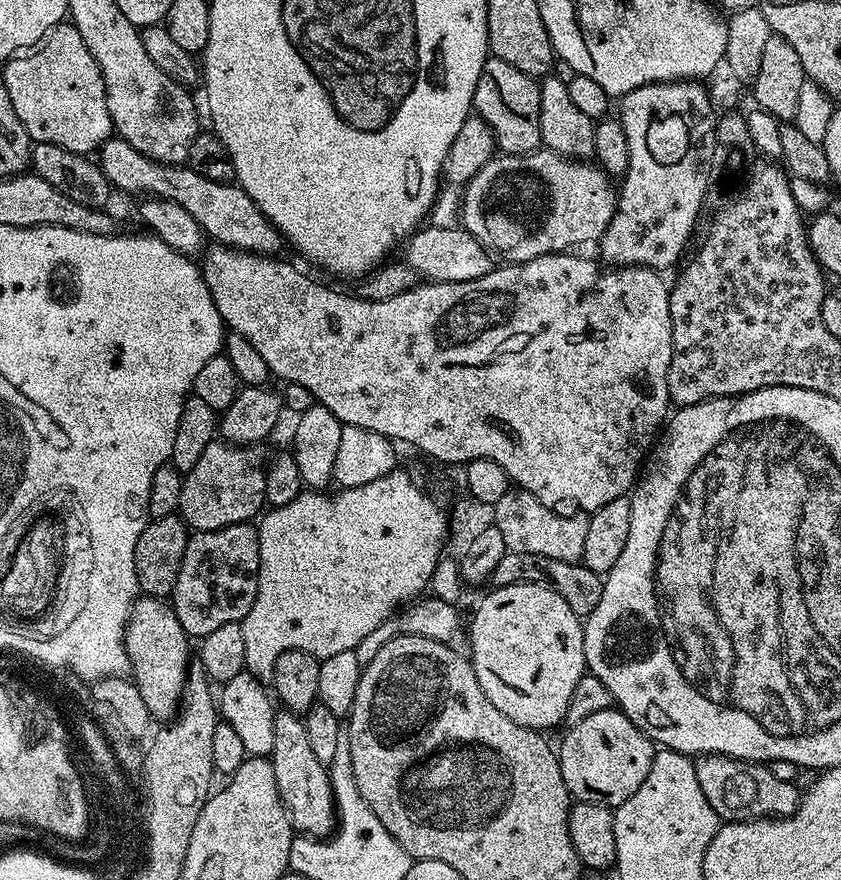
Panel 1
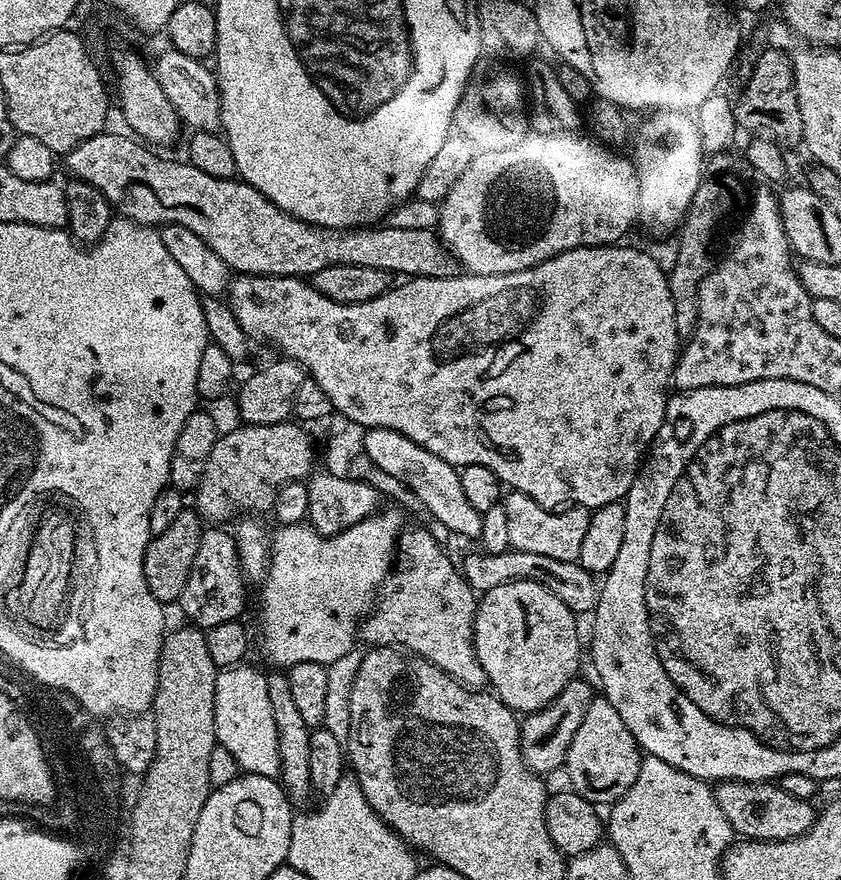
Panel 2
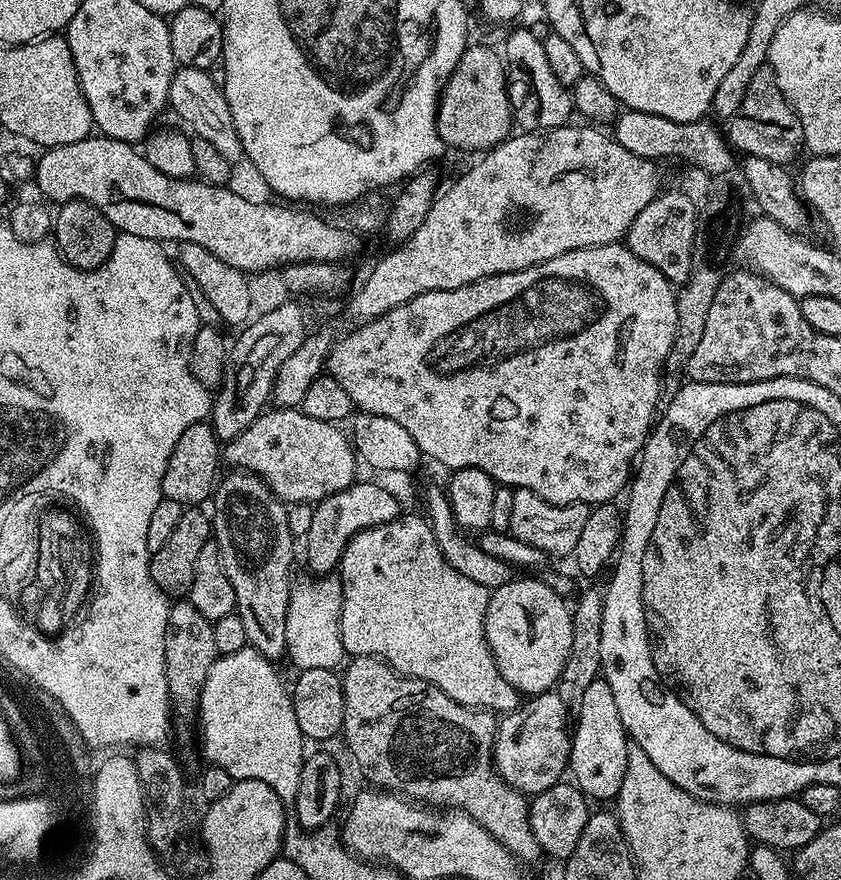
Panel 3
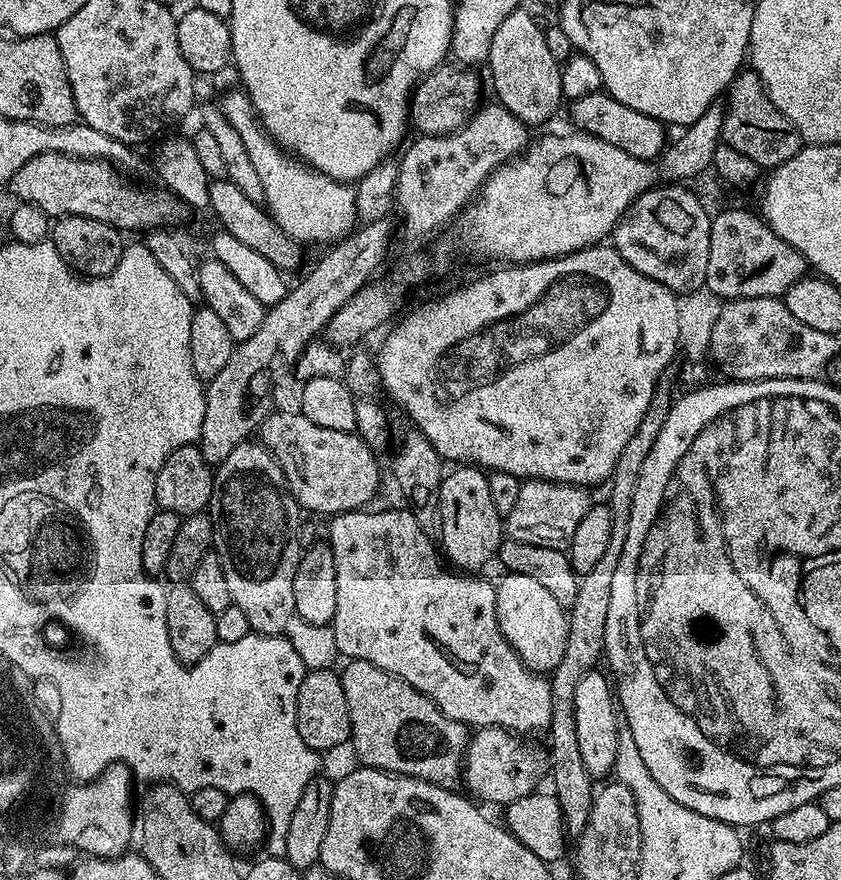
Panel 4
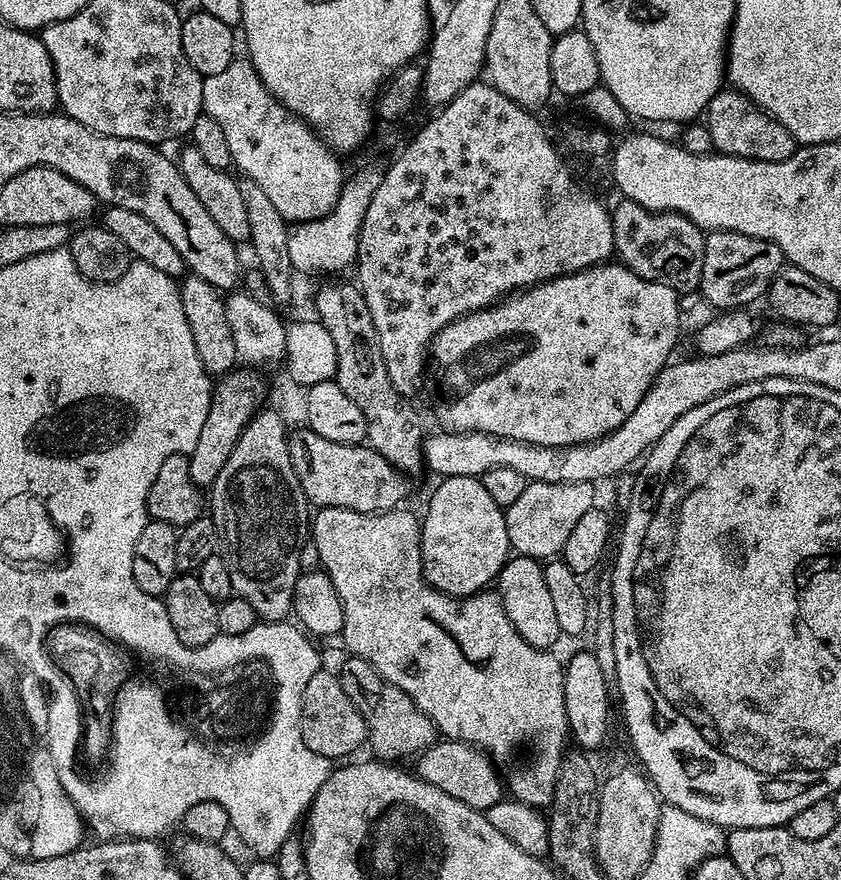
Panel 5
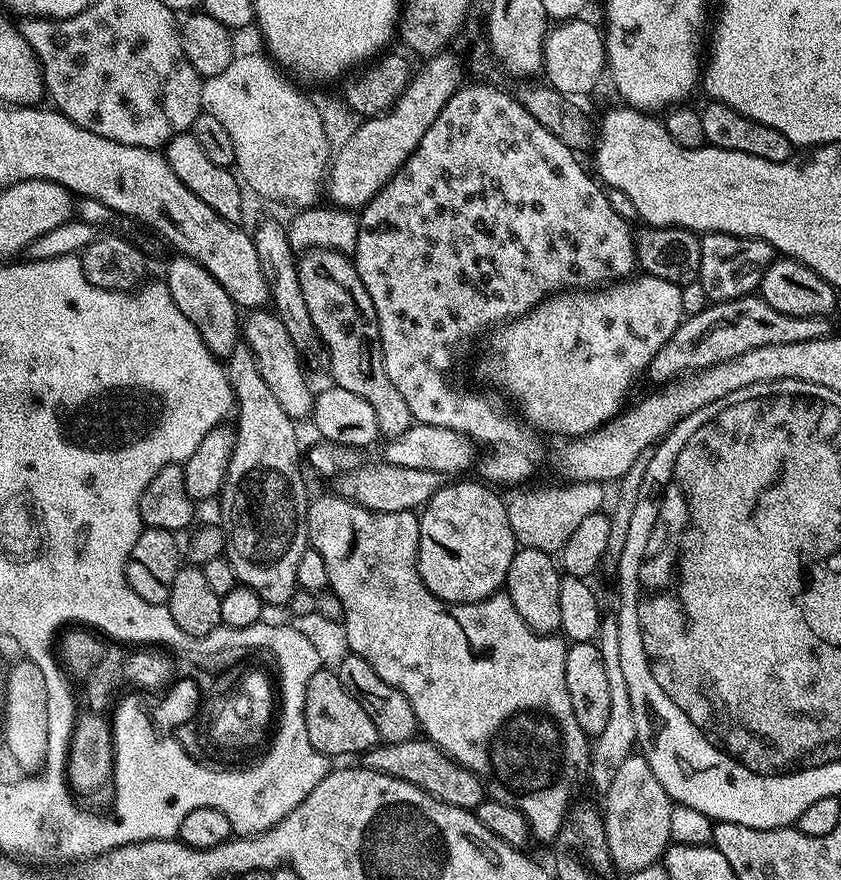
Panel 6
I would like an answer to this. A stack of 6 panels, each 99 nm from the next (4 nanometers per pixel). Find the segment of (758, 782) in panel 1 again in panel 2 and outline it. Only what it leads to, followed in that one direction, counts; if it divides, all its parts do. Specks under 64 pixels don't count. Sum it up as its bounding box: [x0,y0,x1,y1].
[714,780,818,841]

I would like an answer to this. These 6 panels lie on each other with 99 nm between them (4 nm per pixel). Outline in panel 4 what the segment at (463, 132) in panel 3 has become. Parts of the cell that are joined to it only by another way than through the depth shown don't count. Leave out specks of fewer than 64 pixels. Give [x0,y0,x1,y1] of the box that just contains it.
[408,62,481,136]

